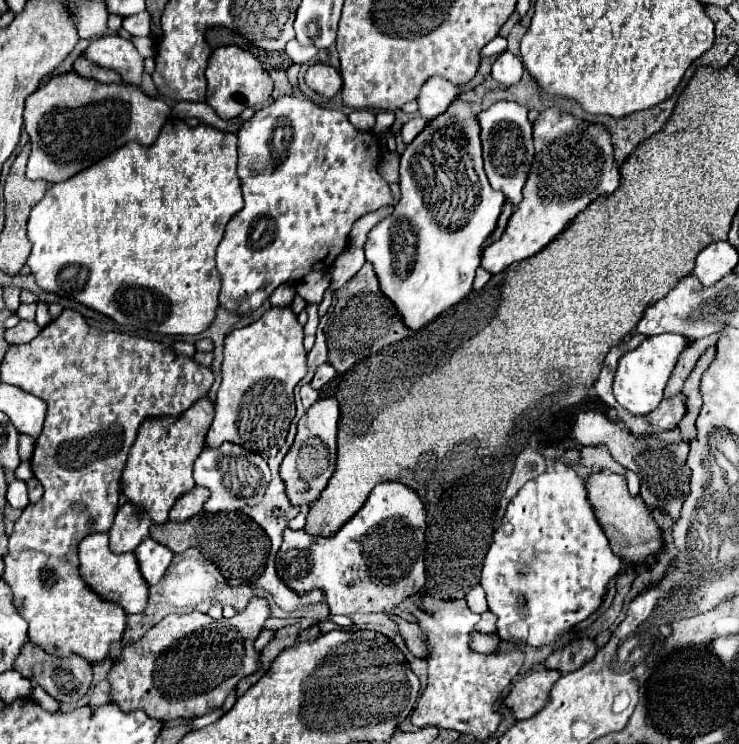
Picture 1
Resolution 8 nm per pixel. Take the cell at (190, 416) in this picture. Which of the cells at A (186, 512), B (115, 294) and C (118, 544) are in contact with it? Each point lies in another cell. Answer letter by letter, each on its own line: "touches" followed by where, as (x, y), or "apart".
A: touches (178, 498)
B: apart
C: touches (141, 512)

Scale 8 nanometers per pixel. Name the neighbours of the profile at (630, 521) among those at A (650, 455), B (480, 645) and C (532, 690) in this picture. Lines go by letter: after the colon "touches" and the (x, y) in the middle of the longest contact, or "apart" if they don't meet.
A: touches (645, 503)
B: apart
C: apart

